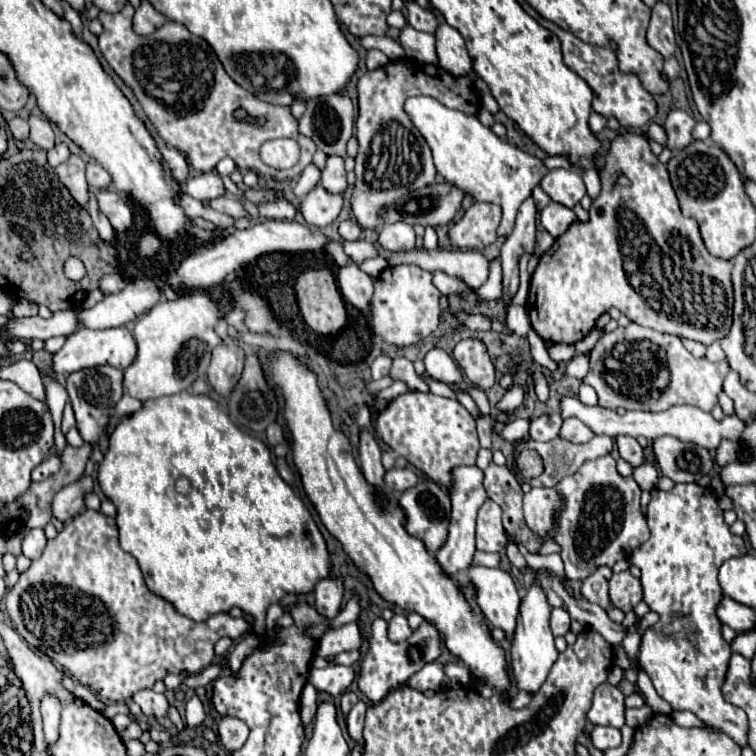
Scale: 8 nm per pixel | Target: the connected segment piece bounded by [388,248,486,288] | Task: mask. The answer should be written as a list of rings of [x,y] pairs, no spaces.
[[[412,250],[396,252],[388,258],[394,264],[414,264],[424,270],[442,270],[448,276],[462,278],[470,288],[480,288],[486,282],[486,258],[476,250]]]

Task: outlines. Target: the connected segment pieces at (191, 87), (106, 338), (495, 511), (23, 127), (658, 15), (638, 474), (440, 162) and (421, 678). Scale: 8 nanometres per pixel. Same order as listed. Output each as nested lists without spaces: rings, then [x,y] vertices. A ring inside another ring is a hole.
[[[126,4],[126,8],[122,8],[122,12],[116,12],[116,14],[100,12],[98,20],[104,26],[104,32],[98,36],[100,54],[104,56],[104,60],[108,62],[108,66],[124,80],[124,84],[134,92],[136,100],[140,102],[142,110],[146,112],[150,124],[158,132],[158,136],[168,146],[174,146],[176,150],[180,150],[182,154],[186,154],[186,160],[188,160],[188,164],[190,164],[192,170],[196,170],[196,172],[212,172],[214,166],[224,156],[230,156],[240,170],[262,172],[262,174],[272,176],[274,180],[292,180],[292,178],[296,178],[302,172],[302,168],[306,164],[312,162],[312,156],[316,152],[316,146],[314,146],[314,142],[310,138],[304,138],[304,136],[298,134],[298,120],[292,116],[290,106],[278,106],[278,104],[264,102],[258,96],[254,96],[252,92],[244,90],[240,84],[236,84],[226,74],[226,70],[222,68],[222,64],[216,58],[216,54],[210,48],[210,44],[206,40],[202,40],[200,36],[190,34],[186,26],[182,26],[178,22],[166,22],[152,36],[138,36],[132,30],[132,14],[134,14],[134,10],[132,10],[130,4]],[[234,108],[246,108],[250,114],[266,116],[266,124],[262,128],[254,128],[252,124],[236,122],[232,118]],[[274,138],[294,138],[294,140],[298,140],[302,156],[300,156],[300,162],[294,168],[290,168],[290,170],[276,170],[276,168],[270,168],[270,166],[266,166],[262,162],[262,158],[260,158],[260,146],[266,140],[274,140]]]
[[[116,326],[116,328],[106,328],[106,330],[80,328],[66,340],[62,350],[54,354],[52,370],[70,374],[70,372],[76,372],[82,368],[92,368],[92,366],[102,366],[102,364],[126,370],[136,360],[136,352],[138,352],[136,340],[126,326]]]
[[[490,499],[478,512],[475,535],[476,548],[484,552],[500,552],[508,544],[502,528],[502,508]]]
[[[20,116],[12,118],[12,120],[8,122],[8,128],[10,128],[10,132],[12,132],[12,136],[14,136],[16,140],[26,142],[26,138],[28,138],[28,122],[26,122],[24,118],[20,118]]]
[[[656,4],[652,8],[650,28],[648,28],[648,44],[658,50],[664,58],[670,58],[676,50],[674,42],[674,26],[672,14],[668,4]]]
[[[640,464],[632,476],[642,490],[652,490],[658,484],[658,470],[652,464]]]
[[[412,96],[406,100],[404,108],[428,142],[438,174],[446,182],[460,188],[474,202],[490,202],[500,206],[502,220],[498,226],[498,236],[508,236],[514,228],[518,208],[532,196],[532,188],[538,186],[542,176],[548,172],[542,160],[504,142],[490,128],[480,124],[476,116],[466,116],[460,110],[446,108],[430,96]]]
[[[438,662],[426,664],[422,670],[412,674],[408,680],[408,686],[418,692],[424,692],[428,688],[440,692],[442,688],[448,688],[448,684],[450,684],[450,680],[446,680],[446,674],[442,672],[442,664],[438,664]]]

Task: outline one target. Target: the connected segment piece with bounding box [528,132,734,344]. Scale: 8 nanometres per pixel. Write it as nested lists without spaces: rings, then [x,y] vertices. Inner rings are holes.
[[[634,132],[618,134],[604,156],[600,178],[602,192],[590,206],[590,220],[574,222],[560,238],[556,238],[552,248],[542,254],[538,268],[530,278],[528,316],[534,332],[550,342],[576,344],[594,328],[600,314],[616,306],[632,322],[658,332],[684,336],[702,344],[722,340],[730,330],[734,302],[730,284],[732,262],[714,258],[702,242],[696,220],[682,216],[668,170],[652,154],[648,140]],[[618,172],[630,180],[628,188],[614,186],[614,176]]]

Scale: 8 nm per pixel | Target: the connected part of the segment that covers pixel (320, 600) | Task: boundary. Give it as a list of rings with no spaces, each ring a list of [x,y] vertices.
[[[330,574],[328,578],[322,578],[316,588],[316,608],[320,614],[326,618],[334,618],[342,606],[342,596],[344,596],[344,578]]]

